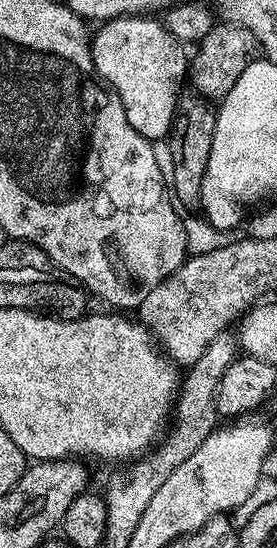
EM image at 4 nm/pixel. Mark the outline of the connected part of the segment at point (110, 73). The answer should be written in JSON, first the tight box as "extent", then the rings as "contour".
{"extent":[91,16,187,140],"contour":[[[126,16],[124,18],[110,18],[104,23],[105,26],[98,34],[94,33],[91,38],[91,45],[93,48],[93,63],[99,72],[99,76],[108,82],[109,86],[119,96],[119,100],[123,104],[123,112],[127,112],[127,124],[131,124],[131,128],[135,128],[135,132],[139,132],[139,136],[148,138],[150,140],[161,140],[168,135],[173,128],[173,120],[177,116],[177,100],[182,97],[183,90],[181,85],[186,85],[187,82],[187,54],[183,51],[182,43],[178,42],[175,36],[171,35],[169,31],[158,22],[158,19],[153,16]]]}

